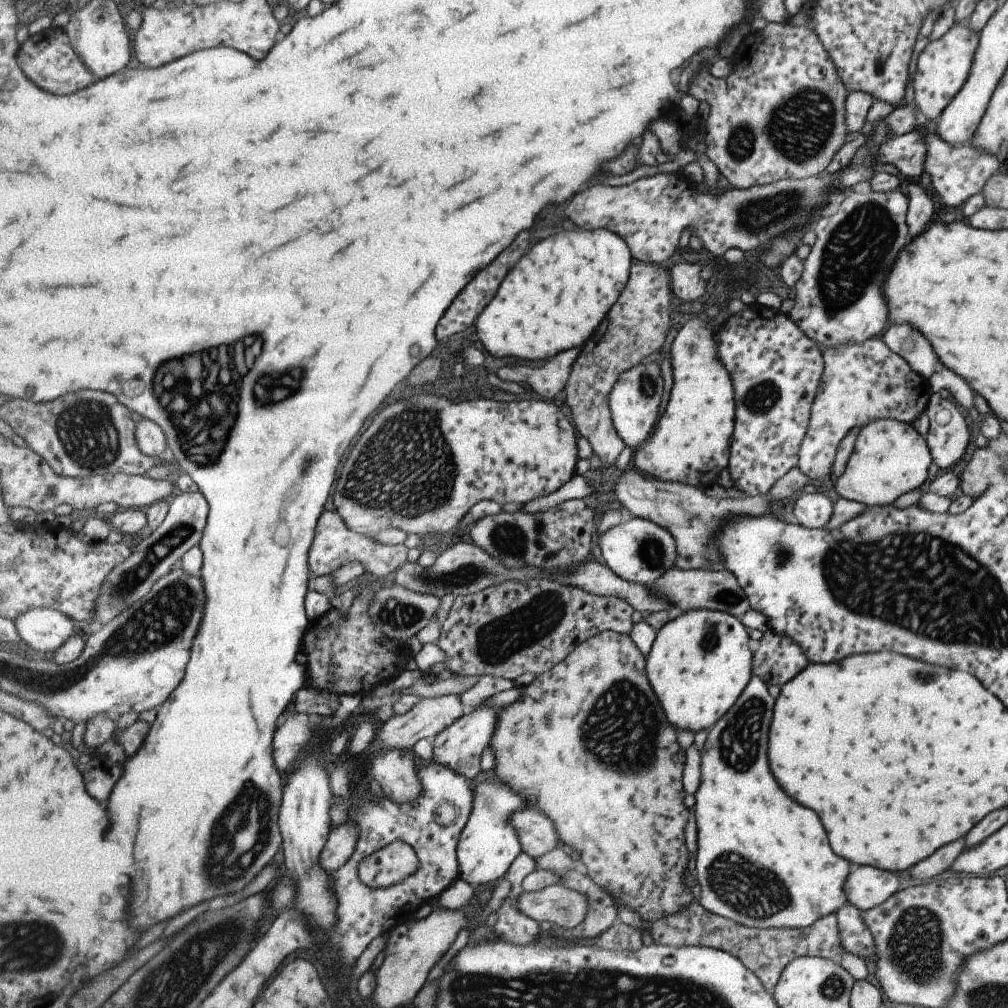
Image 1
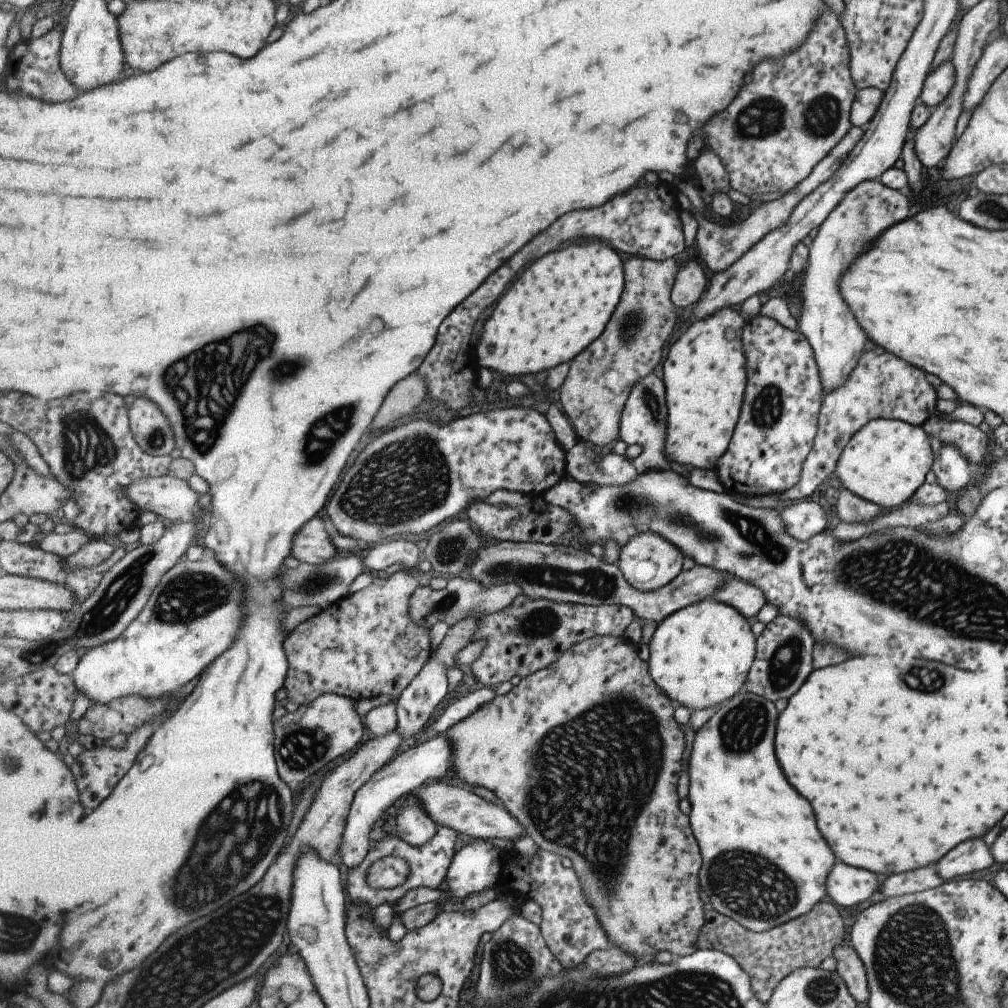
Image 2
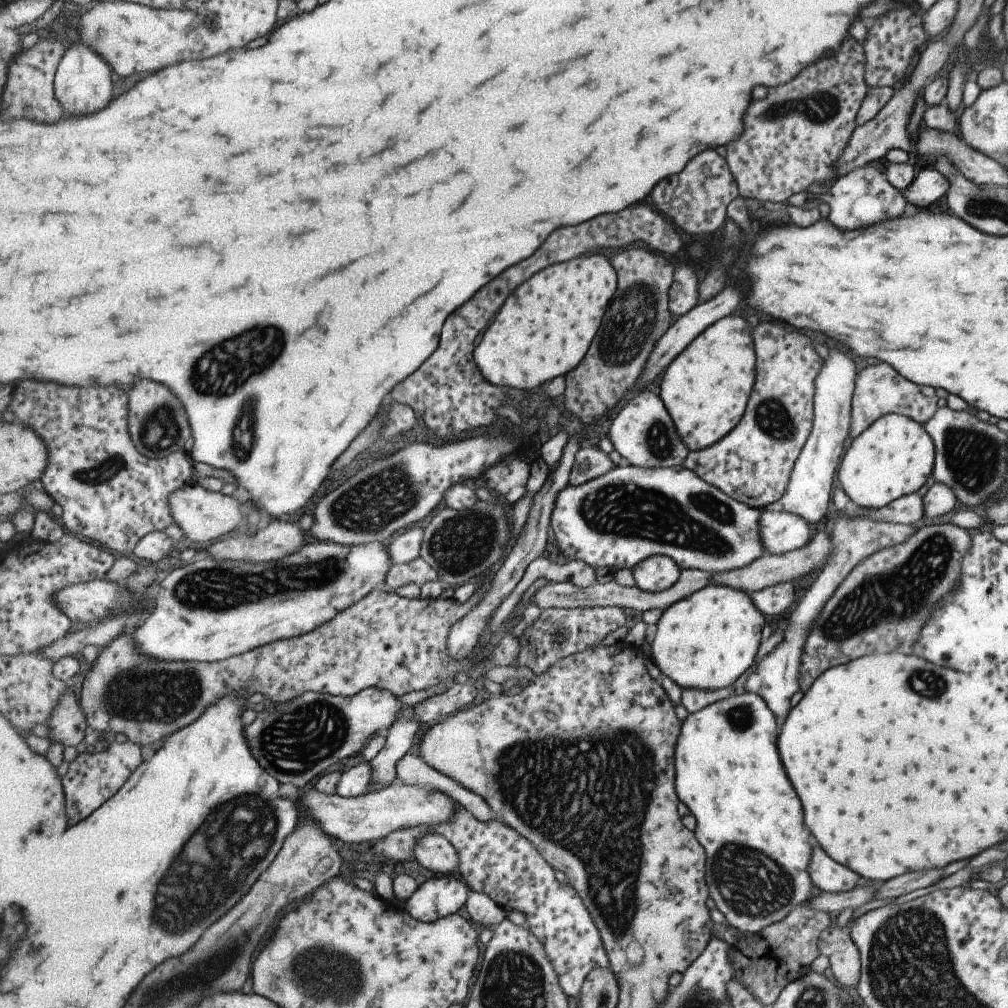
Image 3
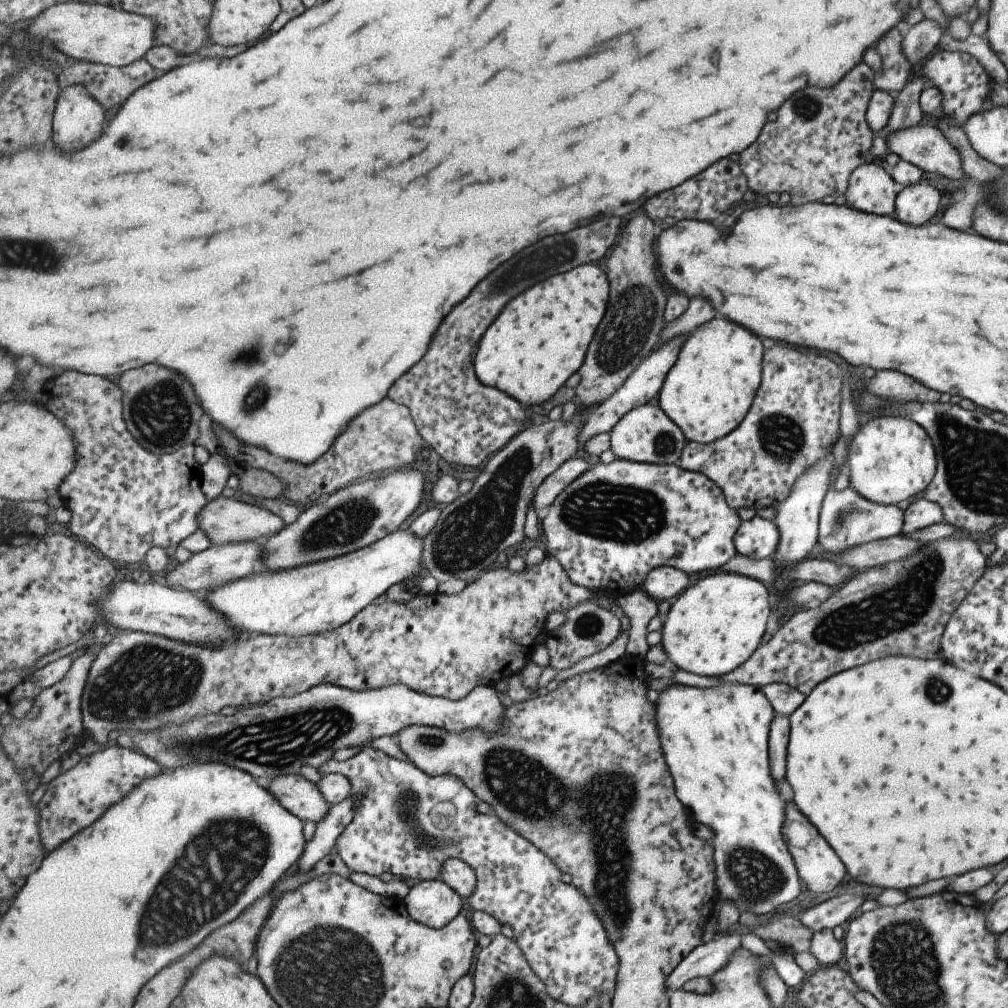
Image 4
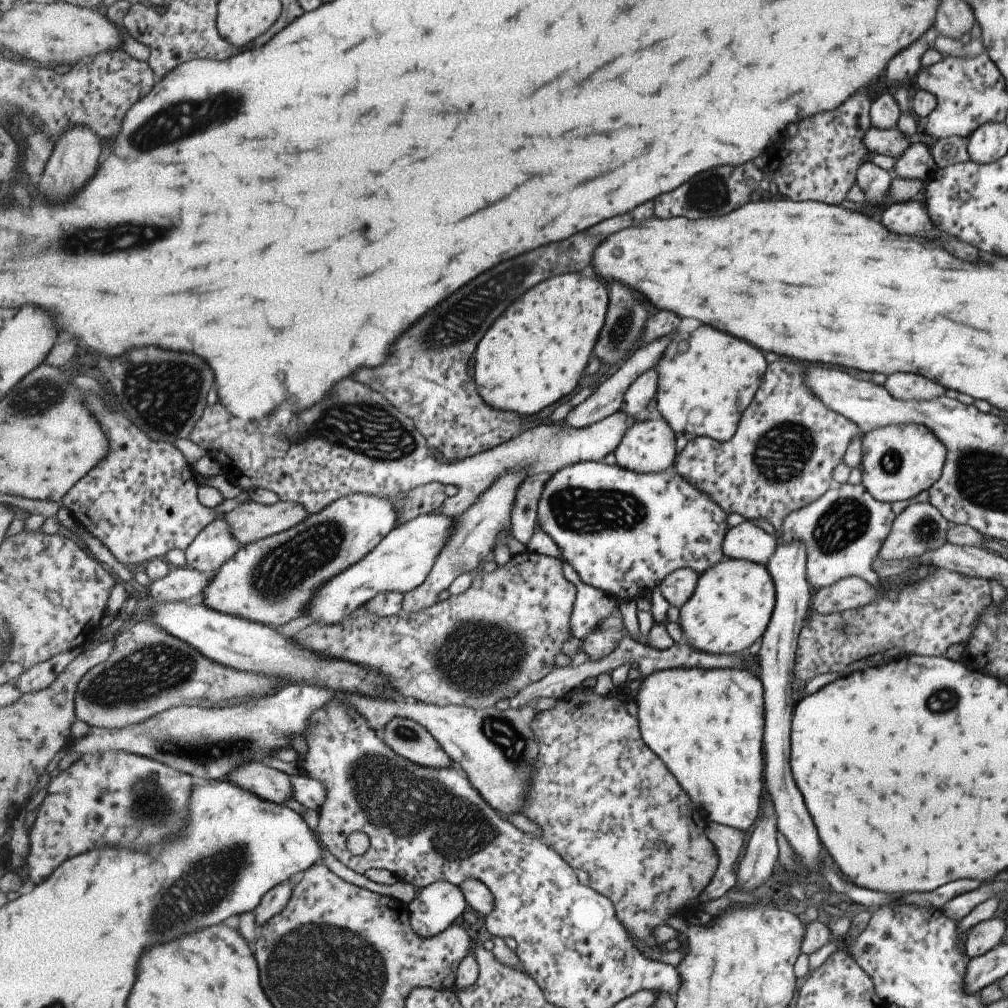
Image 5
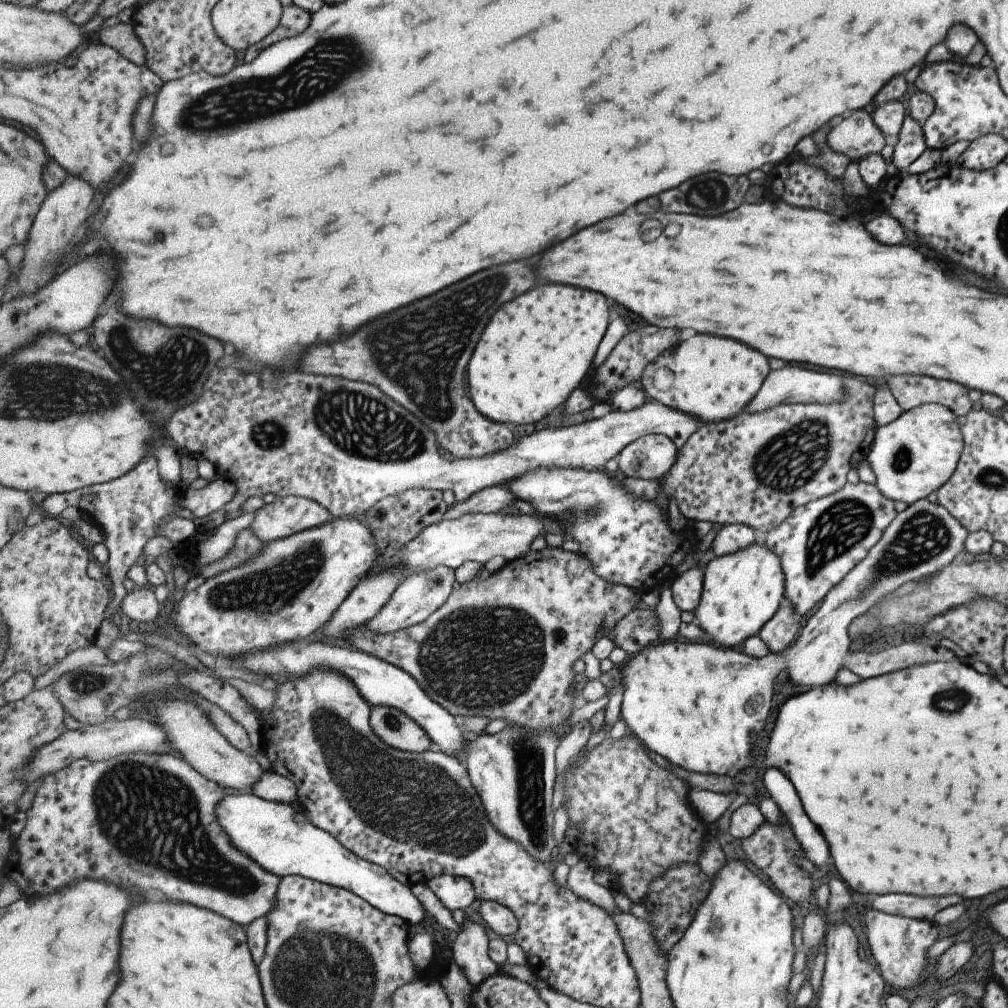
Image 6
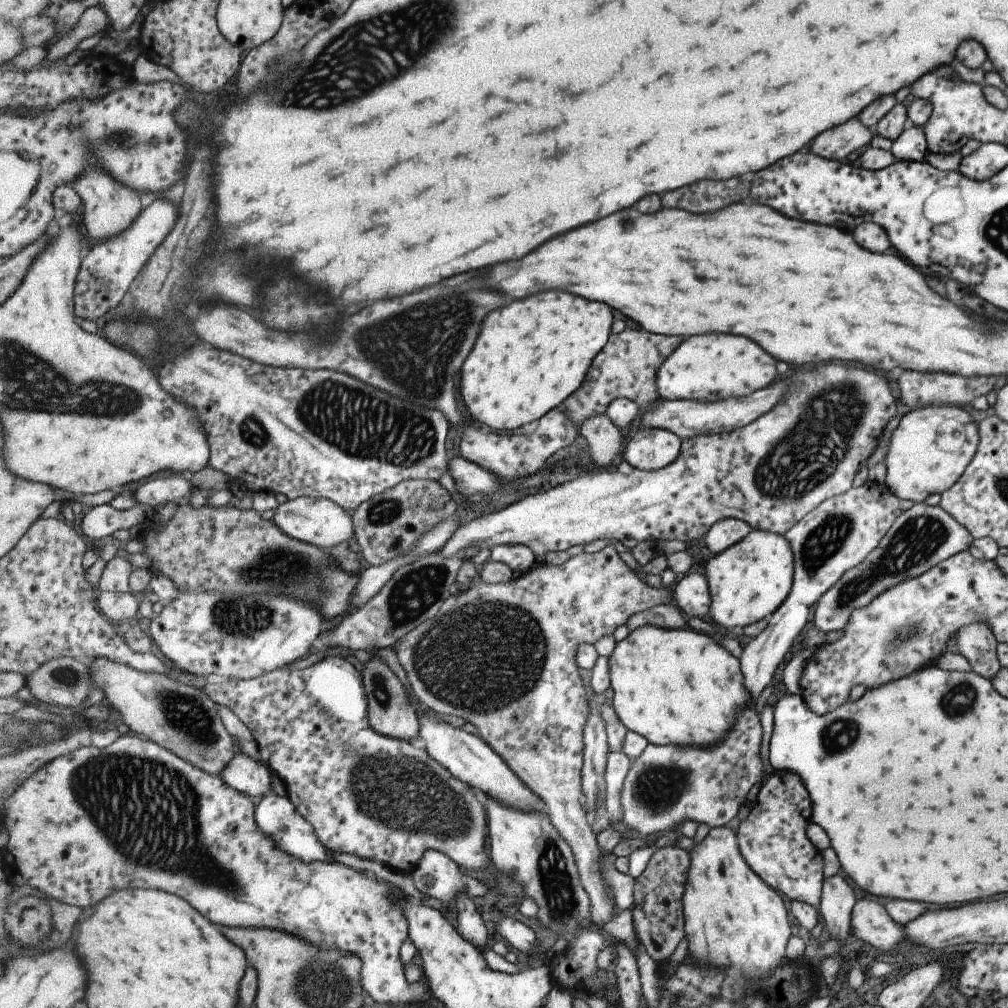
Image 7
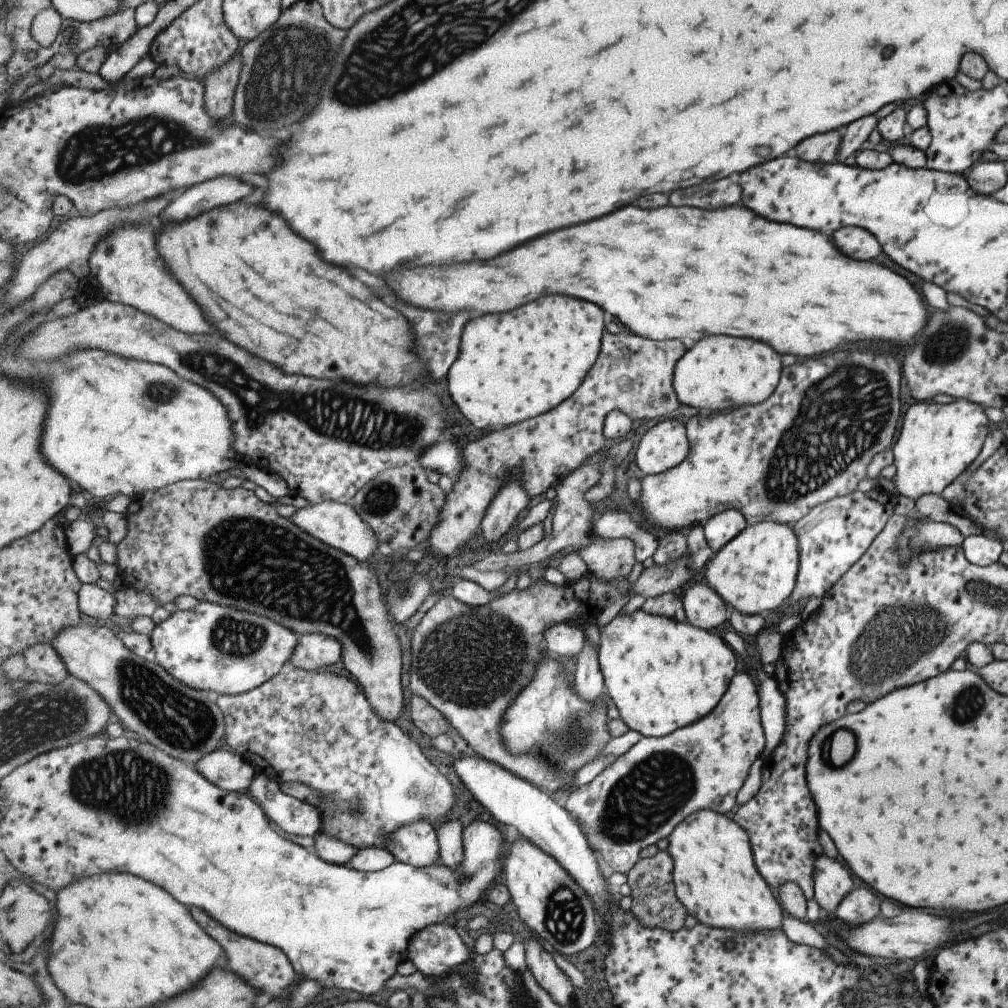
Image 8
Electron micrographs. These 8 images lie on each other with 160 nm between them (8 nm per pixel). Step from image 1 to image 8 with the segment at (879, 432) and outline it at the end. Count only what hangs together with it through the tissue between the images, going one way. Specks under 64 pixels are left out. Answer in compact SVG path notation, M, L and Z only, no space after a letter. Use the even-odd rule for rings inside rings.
M963 399L948 404L911 404L903 414L897 440L890 447L895 476L889 482L897 497L915 501L925 494L939 496L977 457L989 430L990 422L979 404Z

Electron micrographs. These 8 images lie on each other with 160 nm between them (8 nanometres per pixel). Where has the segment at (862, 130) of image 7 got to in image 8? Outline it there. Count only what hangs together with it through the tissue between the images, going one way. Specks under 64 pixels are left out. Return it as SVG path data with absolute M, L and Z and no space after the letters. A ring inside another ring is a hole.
M839 130L809 136L809 140L801 140L801 144L797 144L797 148L793 148L795 158L805 160L805 162L827 162L830 164L835 161L835 156L837 156L839 138L841 138Z

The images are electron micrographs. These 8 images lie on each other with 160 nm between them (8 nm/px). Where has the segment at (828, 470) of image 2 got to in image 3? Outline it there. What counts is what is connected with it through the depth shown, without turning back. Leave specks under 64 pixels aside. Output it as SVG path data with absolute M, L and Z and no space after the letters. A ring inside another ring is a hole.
M875 364L866 366L858 372L854 380L854 390L850 398L850 427L849 436L853 438L863 432L874 420L880 416L895 413L909 417L923 425L929 420L937 406L935 389L930 386L919 386L907 380L904 376L897 374L888 364Z

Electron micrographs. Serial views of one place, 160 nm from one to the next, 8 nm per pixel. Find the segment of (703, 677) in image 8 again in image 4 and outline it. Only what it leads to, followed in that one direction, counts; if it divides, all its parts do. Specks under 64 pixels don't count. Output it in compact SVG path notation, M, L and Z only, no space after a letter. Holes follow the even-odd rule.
M923 498L915 500L902 513L901 535L911 535L916 530L941 522L942 519L941 509ZM725 683L709 688L697 688L687 685L669 685L664 691L659 693L659 698L656 704L656 725L660 730L660 739L664 748L664 755L669 764L669 768L673 768L673 776L677 780L677 796L686 808L691 808L697 820L701 820L703 824L709 824L715 830L715 836L712 843L716 848L716 865L717 878L720 898L735 901L741 911L754 912L755 914L763 914L776 909L776 906L781 906L785 902L793 900L799 894L799 873L796 871L795 861L792 859L790 852L787 852L788 847L781 840L781 824L783 824L783 806L785 802L779 798L775 784L769 776L769 764L767 764L767 730L769 730L769 722L773 719L773 710L771 710L771 702L762 692L757 690L753 685L747 683Z

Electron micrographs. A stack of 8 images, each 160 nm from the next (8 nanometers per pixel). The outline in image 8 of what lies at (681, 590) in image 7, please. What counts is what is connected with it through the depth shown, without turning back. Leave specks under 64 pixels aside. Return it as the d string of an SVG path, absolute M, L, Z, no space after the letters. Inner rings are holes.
M693 584L684 592L684 610L688 622L714 632L727 620L727 603L708 584Z

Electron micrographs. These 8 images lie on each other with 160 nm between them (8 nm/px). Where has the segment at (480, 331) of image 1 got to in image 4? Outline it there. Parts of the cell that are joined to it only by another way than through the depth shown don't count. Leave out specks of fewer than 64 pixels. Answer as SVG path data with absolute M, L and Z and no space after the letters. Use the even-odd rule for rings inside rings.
M597 264L575 268L567 274L553 276L529 288L527 292L509 302L509 308L505 308L505 312L485 333L477 349L477 376L483 384L506 392L524 406L547 402L584 366L589 347L592 346L591 342L596 338L596 332L604 322L608 308L609 278Z

